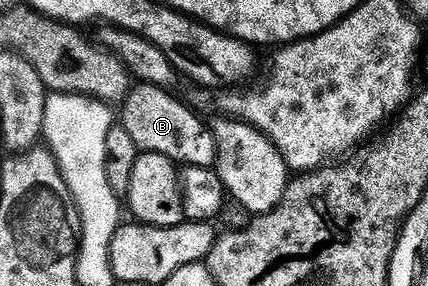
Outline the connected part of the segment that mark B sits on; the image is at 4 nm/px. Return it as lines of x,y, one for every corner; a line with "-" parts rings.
138,83
131,88
121,102
121,128
132,135
132,143
143,153
159,153
168,160
183,166
211,168
218,159
218,144
213,128
205,125
188,106
177,101
169,88
161,85

